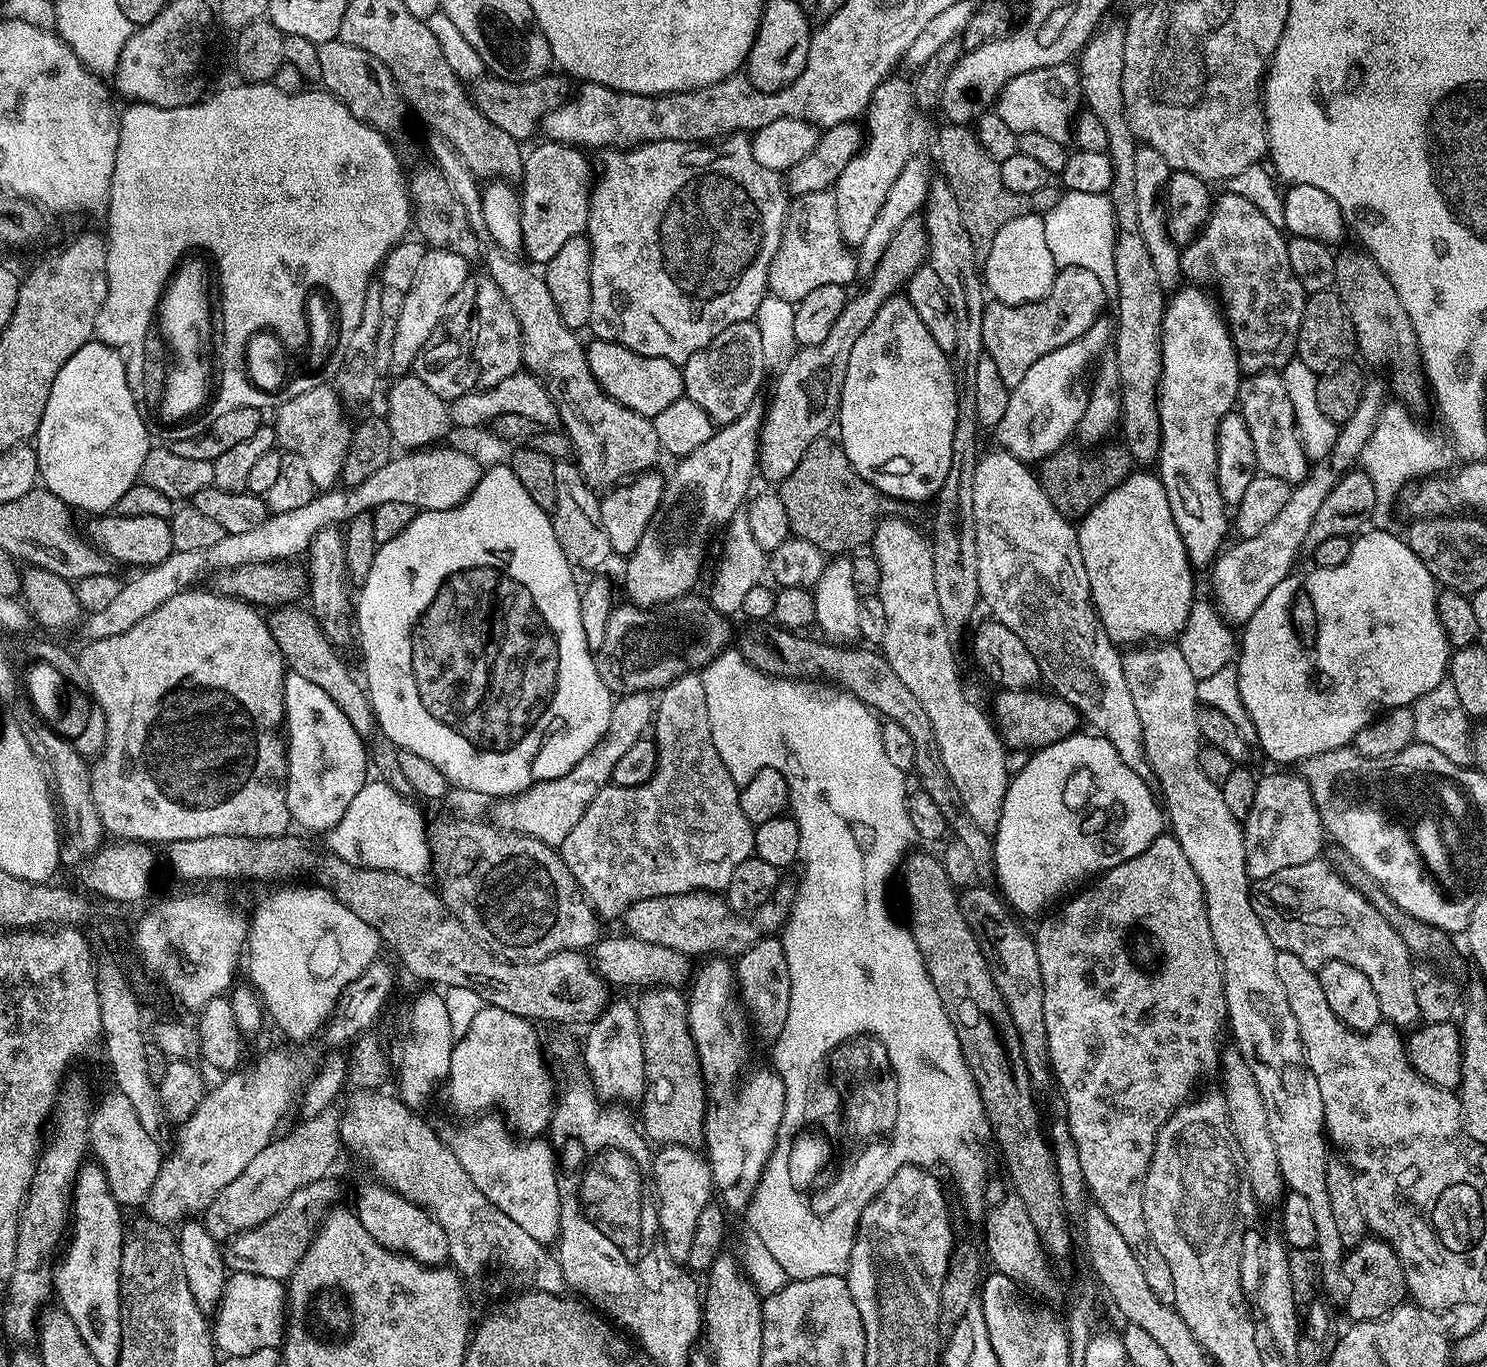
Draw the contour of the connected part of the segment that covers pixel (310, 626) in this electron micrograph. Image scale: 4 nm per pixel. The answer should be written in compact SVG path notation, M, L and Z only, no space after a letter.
M280 606L275 609L273 616L267 617L268 629L274 634L274 642L284 655L284 663L294 674L306 678L306 682L314 682L314 686L321 688L324 693L334 698L334 706L350 718L350 726L358 730L358 734L365 738L372 738L378 731L375 716L372 713L372 702L368 693L362 687L361 681L348 673L348 668L336 652L337 649L324 637L318 622L313 618L307 607Z

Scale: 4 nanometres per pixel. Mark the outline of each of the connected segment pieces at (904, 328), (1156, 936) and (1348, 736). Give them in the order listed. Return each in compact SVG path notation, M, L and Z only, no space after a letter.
M907 295L892 296L878 314L874 314L874 322L866 326L862 338L858 338L854 350L850 350L846 382L838 388L838 443L846 458L850 458L850 466L893 501L931 501L940 491L942 482L946 482L950 470L950 442L954 442L957 418L956 375L952 372L949 353L934 342Z
M1161 834L1158 838L1154 838L1154 842L1150 842L1150 846L1146 846L1146 850L1142 850L1142 854L1108 869L1084 887L1075 893L1077 896L1073 900L1065 899L1059 907L1052 910L1057 912L1049 911L1039 921L1041 924L1037 926L1036 932L1034 931L1038 966L1042 966L1042 986L1044 987L1042 1010L1046 1022L1050 1072L1055 1079L1056 1076L1060 1079L1060 1088L1064 1091L1062 1103L1067 1108L1070 1134L1073 1135L1074 1144L1078 1148L1078 1159L1082 1164L1082 1174L1085 1175L1087 1191L1091 1199L1097 1207L1103 1209L1106 1216L1110 1218L1110 1222L1114 1222L1114 1226L1122 1230L1122 1238L1126 1238L1126 1246L1134 1250L1134 1258L1138 1258L1138 1266L1142 1266L1142 1274L1146 1274L1146 1282L1150 1282L1150 1290L1154 1290L1154 1294L1158 1294L1162 1302L1172 1304L1174 1277L1170 1274L1170 1266L1166 1263L1166 1258L1162 1258L1158 1246L1154 1246L1146 1230L1146 1214L1142 1206L1144 1179L1148 1173L1150 1158L1154 1154L1158 1130L1162 1130L1168 1116L1174 1114L1174 1110L1197 1091L1196 1083L1203 1076L1221 1071L1222 1043L1220 1044L1220 1039L1226 1036L1228 1019L1228 1007L1224 997L1224 968L1220 965L1220 955L1214 946L1214 934L1210 934L1210 918L1206 910L1207 900L1204 897L1202 882L1194 866L1190 864L1190 858L1186 858L1186 850L1182 850L1175 836Z
M1364 530L1352 540L1350 558L1342 562L1337 568L1313 567L1312 572L1304 572L1287 576L1270 594L1266 594L1266 602L1254 610L1254 614L1243 625L1243 634L1238 640L1238 659L1234 667L1238 678L1238 690L1242 704L1252 719L1251 729L1256 730L1257 738L1262 747L1268 751L1268 756L1273 760L1273 765L1280 766L1283 760L1290 764L1299 765L1312 756L1321 756L1330 750L1347 748L1353 743L1358 734L1366 725L1371 724L1389 708L1407 708L1415 704L1422 694L1434 690L1448 675L1448 662L1450 659L1450 645L1446 630L1442 630L1442 622L1438 618L1436 609L1436 594L1438 585L1436 579L1422 566L1422 558L1410 550L1407 539L1395 536L1392 532L1368 532Z

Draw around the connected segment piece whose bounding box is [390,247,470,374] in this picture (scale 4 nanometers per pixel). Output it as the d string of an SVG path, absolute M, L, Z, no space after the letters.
M429 247L422 254L422 263L418 265L418 274L414 274L414 282L410 290L406 290L406 298L402 302L402 310L398 310L398 318L394 326L394 346L390 346L391 371L404 374L411 369L416 356L426 346L430 334L444 317L446 302L462 290L462 282L466 282L470 275L469 257L454 254L450 250Z

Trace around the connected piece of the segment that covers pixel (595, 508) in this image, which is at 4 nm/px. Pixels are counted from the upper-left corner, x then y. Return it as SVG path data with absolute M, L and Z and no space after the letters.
M560 462L554 470L554 486L556 487L556 505L550 510L554 538L558 538L558 546L562 546L562 554L566 554L573 569L600 568L613 555L610 538L606 538L606 530L602 526L602 514L597 493L592 493L589 481L584 479L580 469L572 462Z

